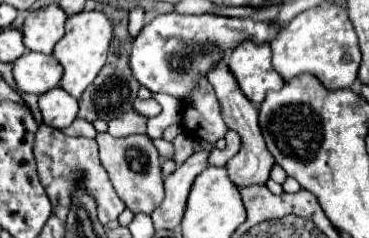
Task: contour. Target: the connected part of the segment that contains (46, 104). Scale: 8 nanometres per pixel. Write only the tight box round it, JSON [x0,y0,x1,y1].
[38,87,78,129]

